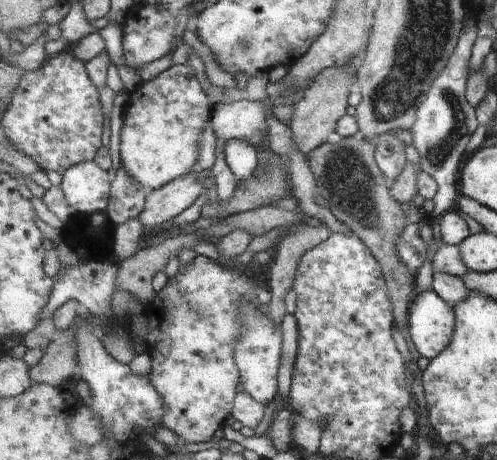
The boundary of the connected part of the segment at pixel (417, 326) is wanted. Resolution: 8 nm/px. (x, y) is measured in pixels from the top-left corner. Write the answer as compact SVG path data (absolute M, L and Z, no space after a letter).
M434 289L415 296L409 312L410 333L419 356L430 361L452 343L456 334L455 308Z

